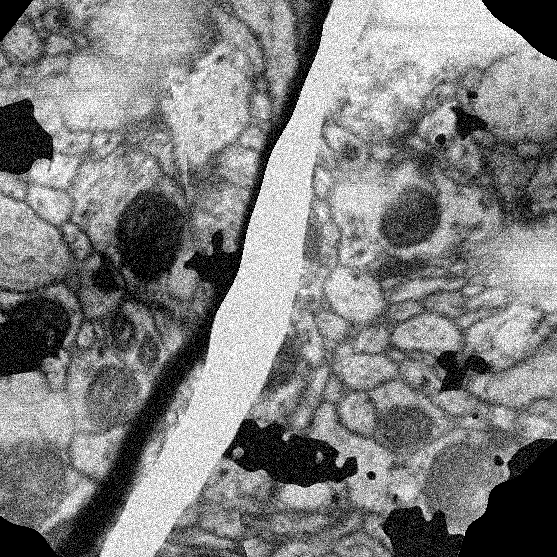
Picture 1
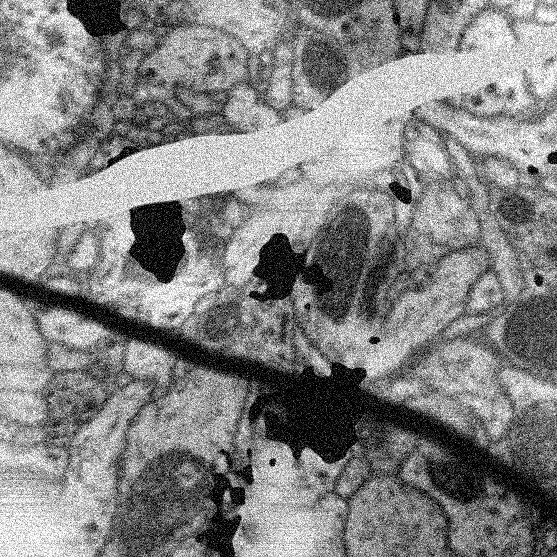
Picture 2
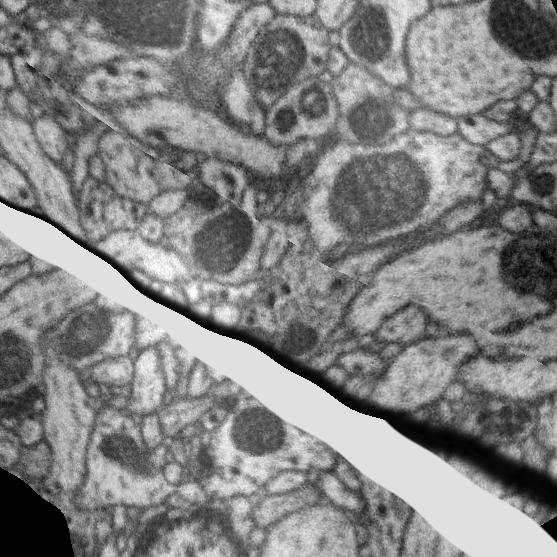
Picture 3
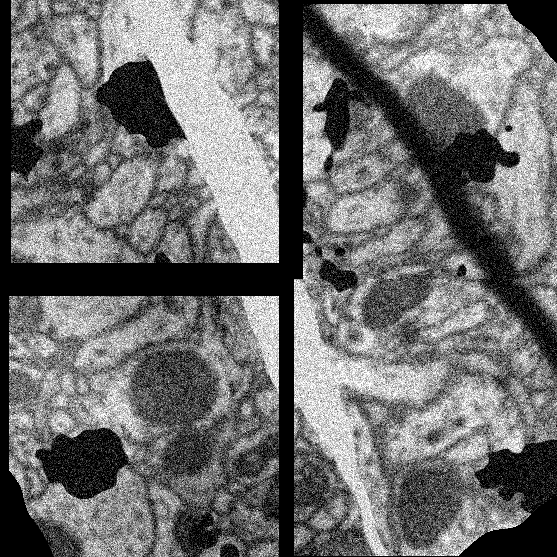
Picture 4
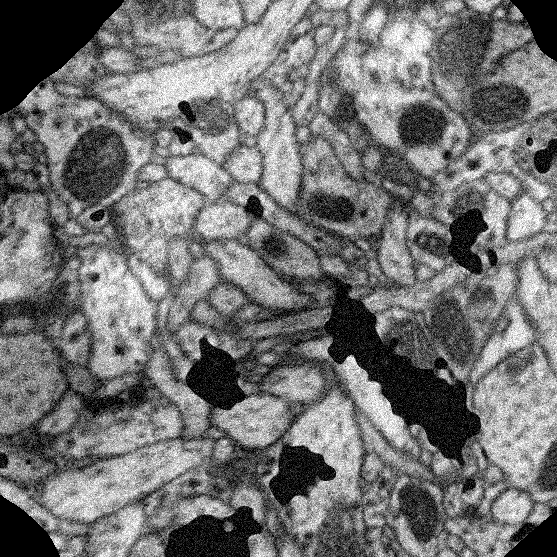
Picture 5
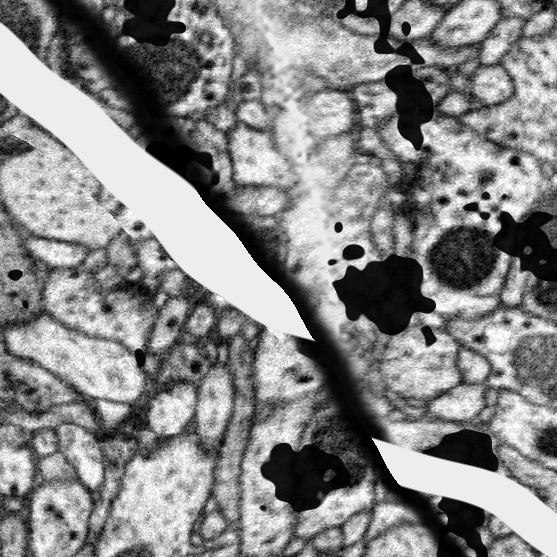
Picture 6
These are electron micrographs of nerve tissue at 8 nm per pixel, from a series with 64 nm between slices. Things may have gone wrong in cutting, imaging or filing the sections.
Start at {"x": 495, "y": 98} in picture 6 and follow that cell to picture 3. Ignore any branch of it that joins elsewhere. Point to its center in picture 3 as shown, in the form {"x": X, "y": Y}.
{"x": 50, "y": 135}

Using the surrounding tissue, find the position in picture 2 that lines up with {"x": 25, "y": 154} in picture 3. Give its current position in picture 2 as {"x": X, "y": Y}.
{"x": 502, "y": 135}

